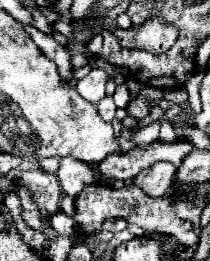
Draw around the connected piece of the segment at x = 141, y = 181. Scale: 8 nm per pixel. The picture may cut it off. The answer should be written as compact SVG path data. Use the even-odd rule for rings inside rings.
M154 163L146 169L142 169L132 181L136 187L140 187L148 197L164 197L168 187L172 185L176 175L176 167L172 163Z

